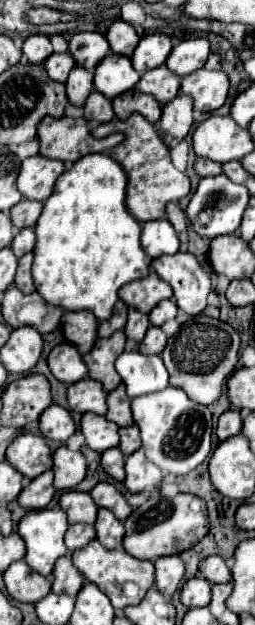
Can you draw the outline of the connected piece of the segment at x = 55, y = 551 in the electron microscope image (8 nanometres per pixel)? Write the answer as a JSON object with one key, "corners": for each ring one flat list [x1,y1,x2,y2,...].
{"corners":[[61,508,31,510,19,522,19,536,27,544,25,562,43,576,53,572,55,560,65,556,69,550,63,536,69,528,67,516]]}

